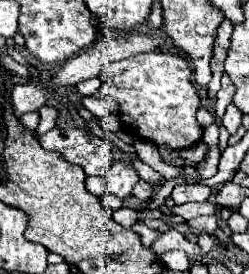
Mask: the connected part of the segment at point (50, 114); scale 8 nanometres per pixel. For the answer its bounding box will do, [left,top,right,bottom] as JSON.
[35,106,57,138]

